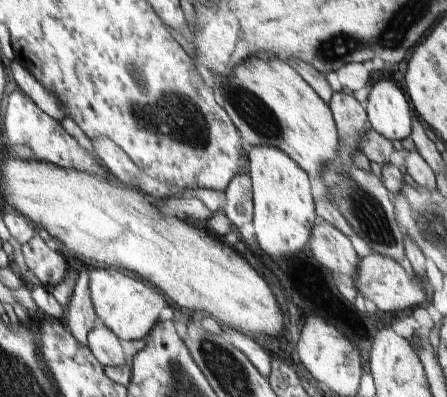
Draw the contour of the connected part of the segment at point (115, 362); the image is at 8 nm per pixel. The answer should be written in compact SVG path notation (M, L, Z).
M100 318L94 322L87 334L88 348L105 367L128 366L127 358L120 344L120 339Z

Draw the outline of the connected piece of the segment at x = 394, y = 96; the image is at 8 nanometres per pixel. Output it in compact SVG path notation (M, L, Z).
M380 80L370 89L366 114L371 128L386 140L404 140L412 132L412 108L392 80Z

